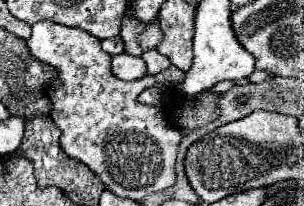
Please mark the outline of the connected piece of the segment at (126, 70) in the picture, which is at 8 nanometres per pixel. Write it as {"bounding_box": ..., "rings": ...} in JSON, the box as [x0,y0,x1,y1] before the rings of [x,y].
{"bounding_box":[111,54,145,80],"rings":[[[129,54],[111,56],[111,70],[119,80],[139,80],[145,76],[145,62],[141,58],[133,58]]]}

